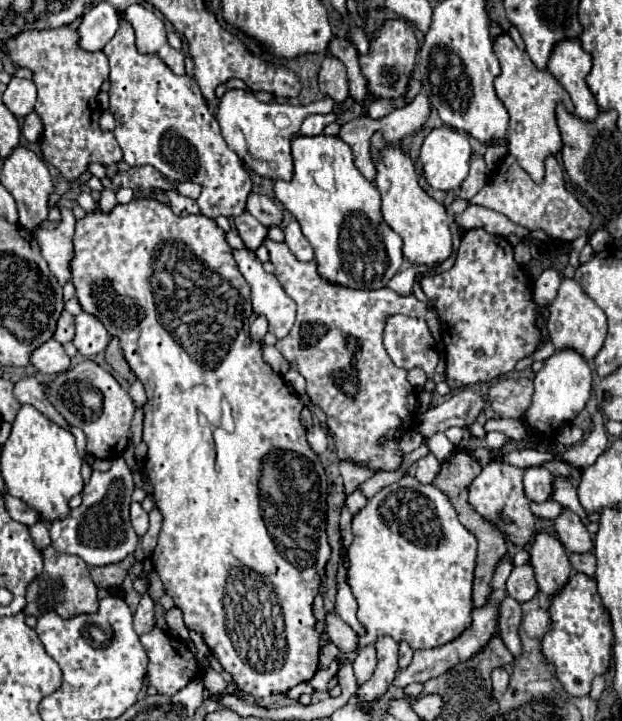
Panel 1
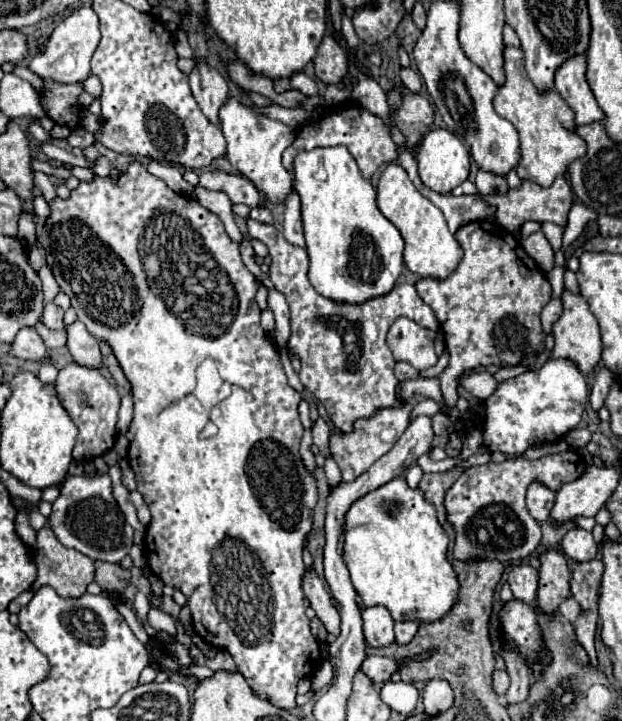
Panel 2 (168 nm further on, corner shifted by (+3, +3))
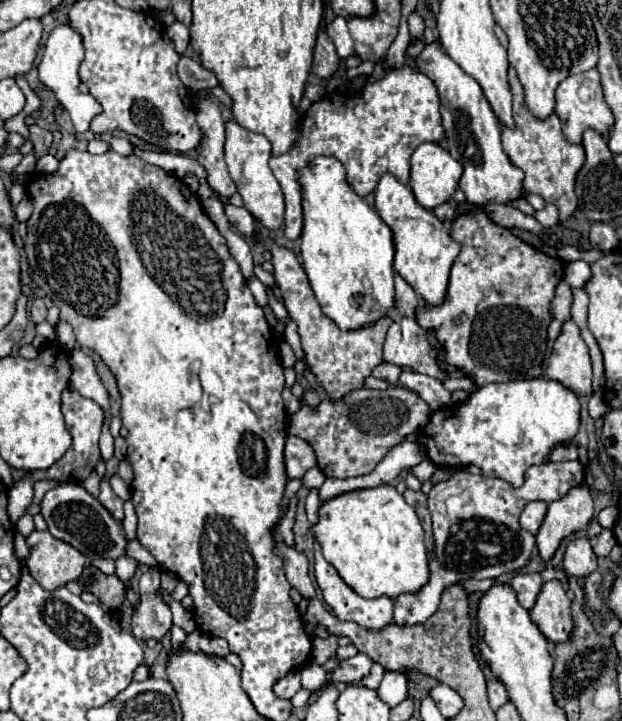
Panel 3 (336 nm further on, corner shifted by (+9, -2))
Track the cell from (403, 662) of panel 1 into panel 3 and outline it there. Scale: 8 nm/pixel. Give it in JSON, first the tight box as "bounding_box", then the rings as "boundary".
{"bounding_box":[394,462,584,626],"boundary":[[[546,462],[530,466],[522,486],[512,486],[502,478],[474,476],[458,470],[450,480],[436,484],[428,494],[432,512],[432,528],[436,540],[436,560],[430,560],[430,582],[418,594],[402,594],[394,602],[394,622],[398,626],[416,626],[426,622],[440,604],[440,594],[446,586],[470,578],[498,578],[504,572],[524,568],[536,548],[536,538],[520,528],[520,512],[532,500],[546,504],[560,500],[570,488],[584,482],[584,466],[574,462]]]}

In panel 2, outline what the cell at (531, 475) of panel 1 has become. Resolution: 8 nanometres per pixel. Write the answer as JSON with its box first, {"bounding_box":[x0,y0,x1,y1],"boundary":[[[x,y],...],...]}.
{"bounding_box":[526,483,556,523],"boundary":[[[538,483],[530,485],[528,495],[526,495],[526,505],[528,505],[530,515],[538,523],[548,521],[550,511],[552,511],[552,505],[554,505],[554,499],[556,499],[556,493],[552,489],[546,489],[544,485],[538,485]]]}

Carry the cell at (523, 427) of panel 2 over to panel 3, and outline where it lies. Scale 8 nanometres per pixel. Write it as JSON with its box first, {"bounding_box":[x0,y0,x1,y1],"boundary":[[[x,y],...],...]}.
{"bounding_box":[418,376,578,486],"boundary":[[[538,376],[478,388],[466,402],[434,412],[418,440],[424,444],[434,466],[476,464],[482,468],[482,474],[520,486],[530,466],[548,462],[554,446],[570,442],[576,436],[578,420],[578,394],[558,380]]]}

